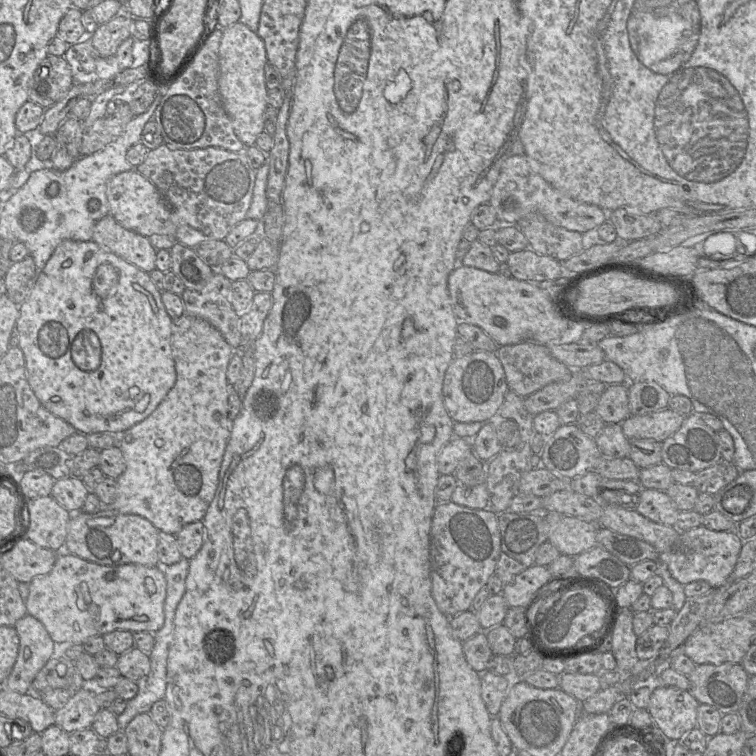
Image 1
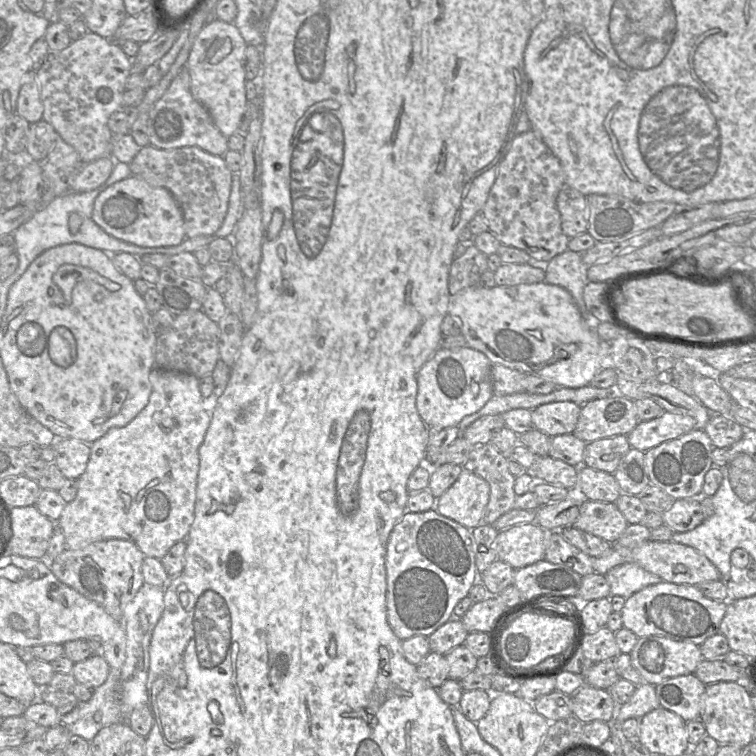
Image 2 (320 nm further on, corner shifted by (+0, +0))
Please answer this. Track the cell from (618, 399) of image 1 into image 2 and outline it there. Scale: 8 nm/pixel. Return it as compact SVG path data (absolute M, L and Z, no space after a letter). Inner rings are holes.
M563 401L543 404L531 411L534 429L554 437L573 433L581 406L571 401Z

